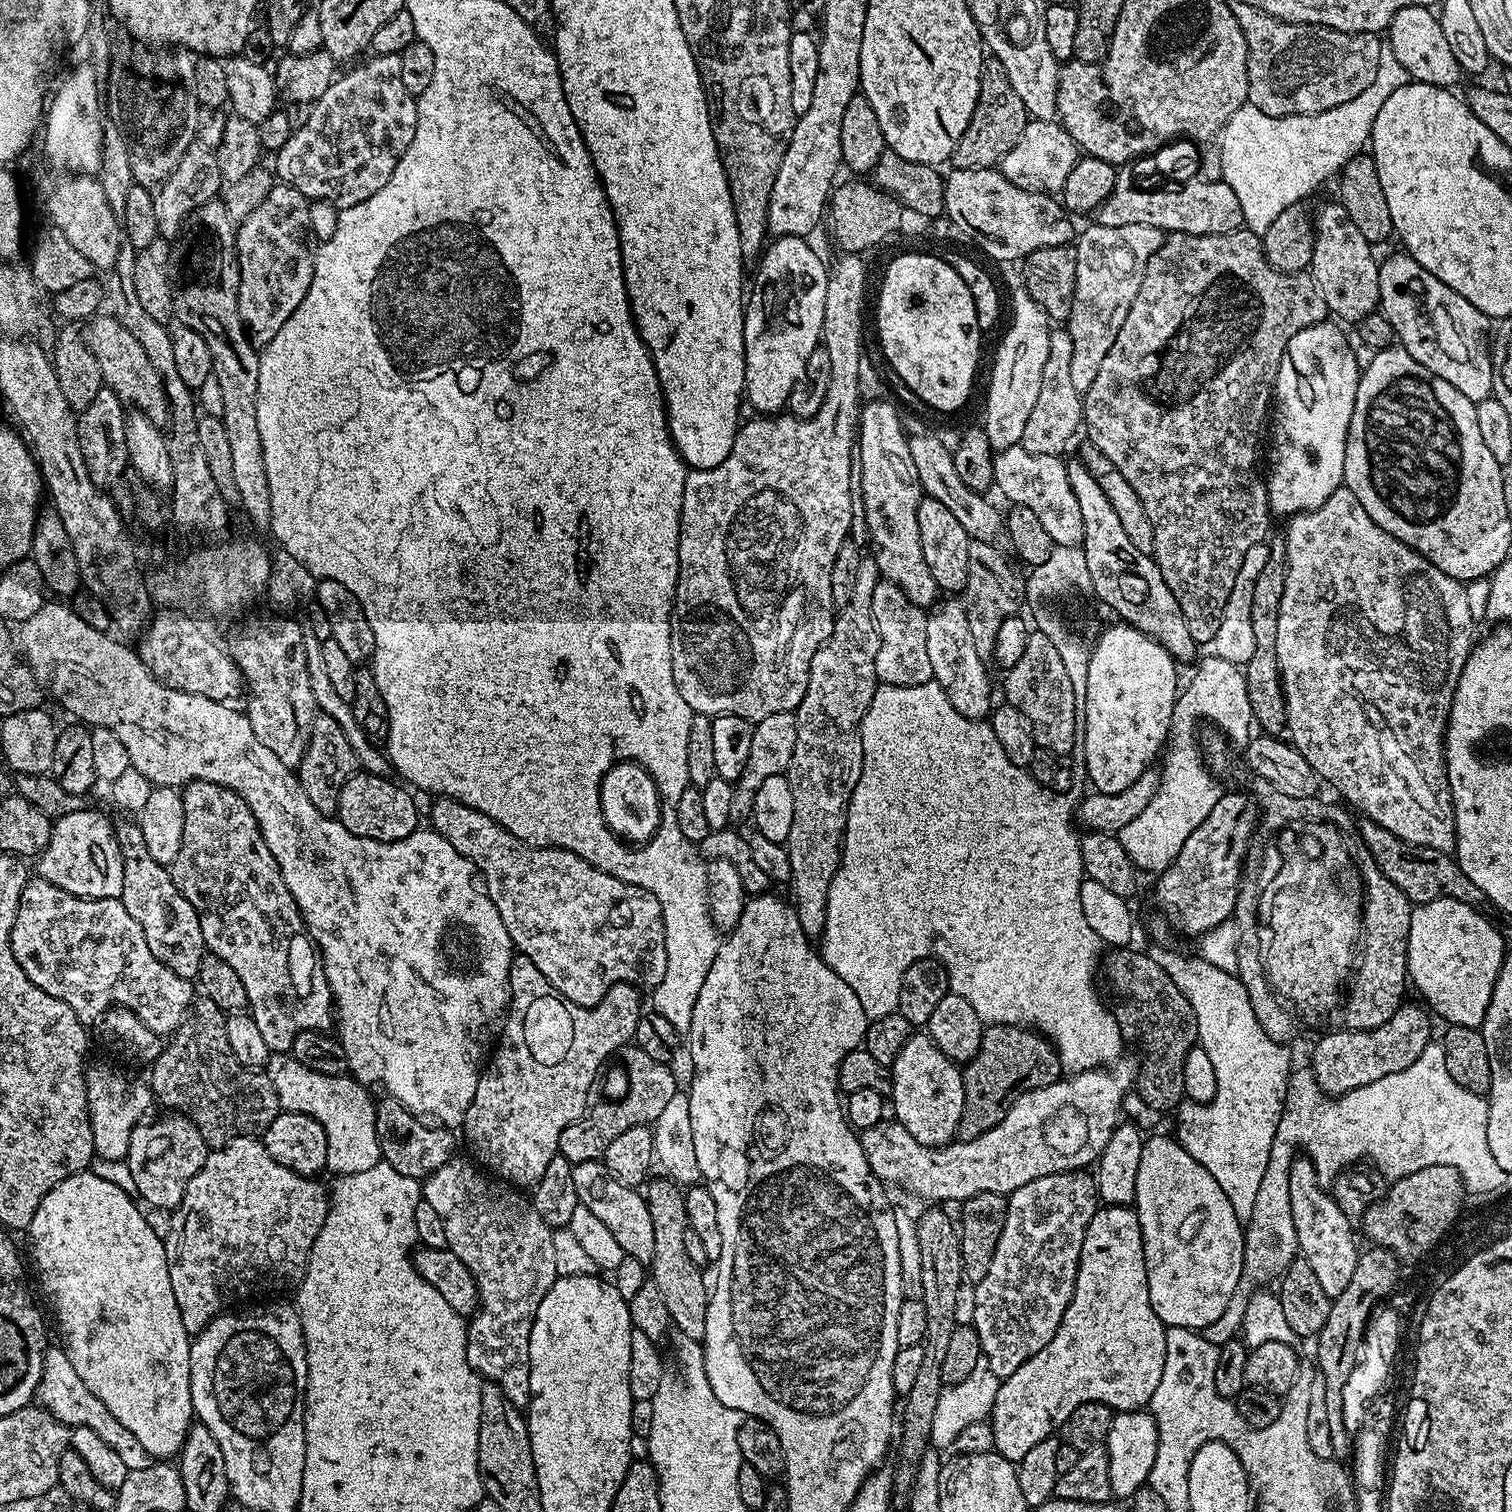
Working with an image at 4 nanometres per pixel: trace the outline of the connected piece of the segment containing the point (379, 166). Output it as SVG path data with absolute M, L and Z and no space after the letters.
M386 54L385 56L373 55L371 59L366 64L362 64L354 69L353 72L346 73L345 76L344 73L337 75L336 80L330 86L330 90L326 90L326 94L322 94L322 98L316 100L314 114L311 115L310 122L303 126L302 129L293 131L290 142L286 142L286 146L282 146L282 150L275 153L274 160L276 160L277 168L275 168L275 171L278 173L278 176L278 171L280 171L279 179L308 197L309 201L328 201L340 210L352 208L356 204L366 202L374 194L378 194L378 190L382 190L382 186L386 186L386 182L390 182L390 178L394 174L402 154L406 154L410 142L414 142L417 97L412 96L410 90L406 90L406 82L402 82L402 58L400 55Z

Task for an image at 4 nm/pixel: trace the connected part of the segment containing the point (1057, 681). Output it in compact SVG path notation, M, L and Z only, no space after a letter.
M1034 630L1029 633L1025 653L1012 668L1007 669L1005 676L1005 696L1003 697L1007 703L1014 705L1026 716L1037 747L1046 749L1058 758L1070 753L1075 742L1076 745L1078 742L1078 713L1075 710L1074 692L1072 692L1072 683L1070 683L1064 663L1046 633L1041 630Z

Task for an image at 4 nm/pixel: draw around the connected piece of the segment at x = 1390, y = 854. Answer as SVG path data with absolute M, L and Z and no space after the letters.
M1364 818L1359 822L1359 843L1370 850L1374 862L1378 862L1378 870L1382 870L1382 874L1386 874L1386 878L1390 878L1413 905L1434 902L1438 898L1454 898L1458 902L1466 902L1472 908L1480 908L1485 903L1482 890L1478 890L1478 886L1474 886L1474 882L1462 874L1449 853L1434 850L1430 846L1414 847L1410 842L1390 834L1390 830L1378 826L1378 822L1373 820Z

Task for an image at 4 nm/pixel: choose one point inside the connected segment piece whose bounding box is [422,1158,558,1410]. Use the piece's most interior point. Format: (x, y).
(492, 1228)

